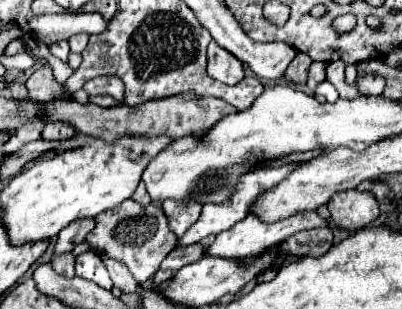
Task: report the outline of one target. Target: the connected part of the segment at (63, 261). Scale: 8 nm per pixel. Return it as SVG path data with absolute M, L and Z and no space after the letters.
M68 252L68 254L62 254L62 256L52 256L52 268L64 276L64 278L74 278L74 256Z

